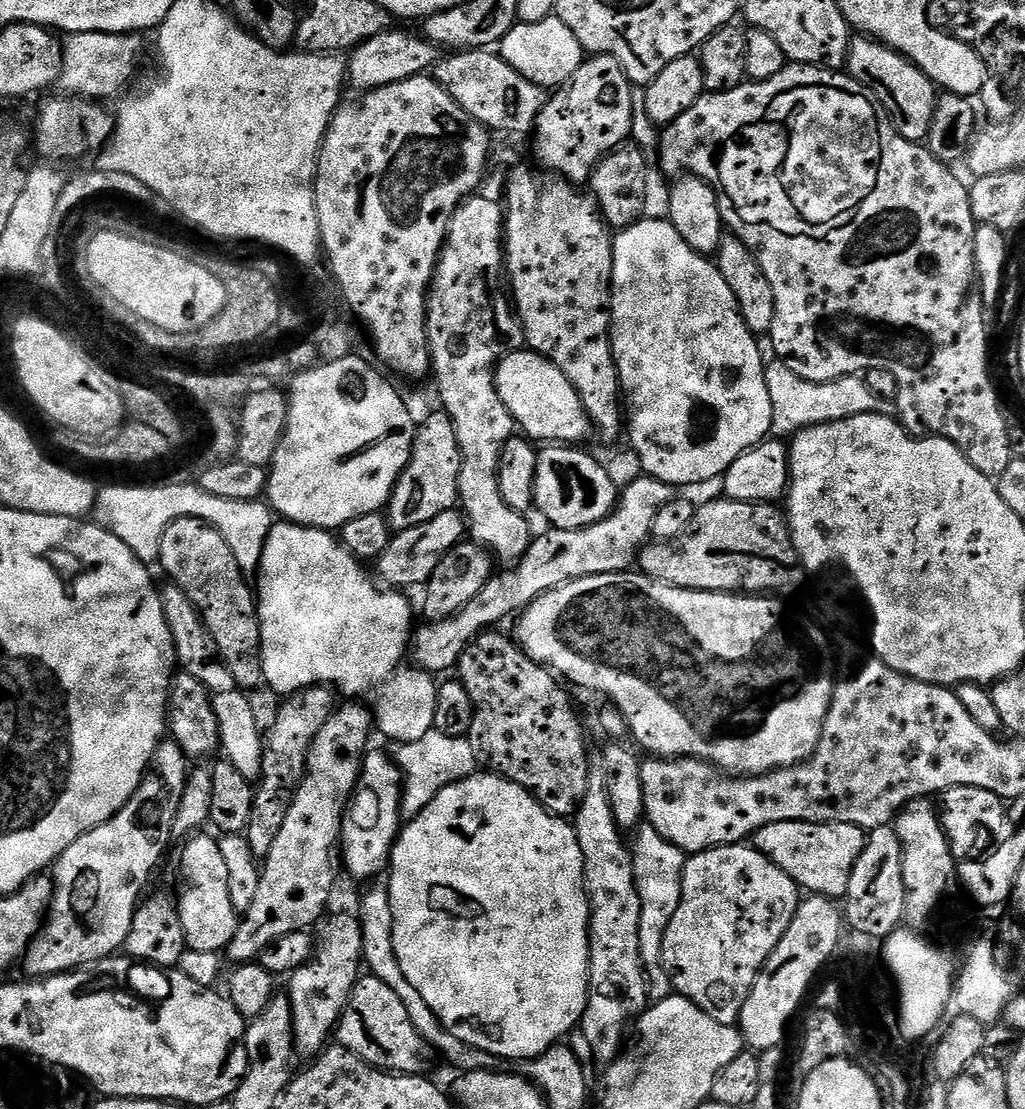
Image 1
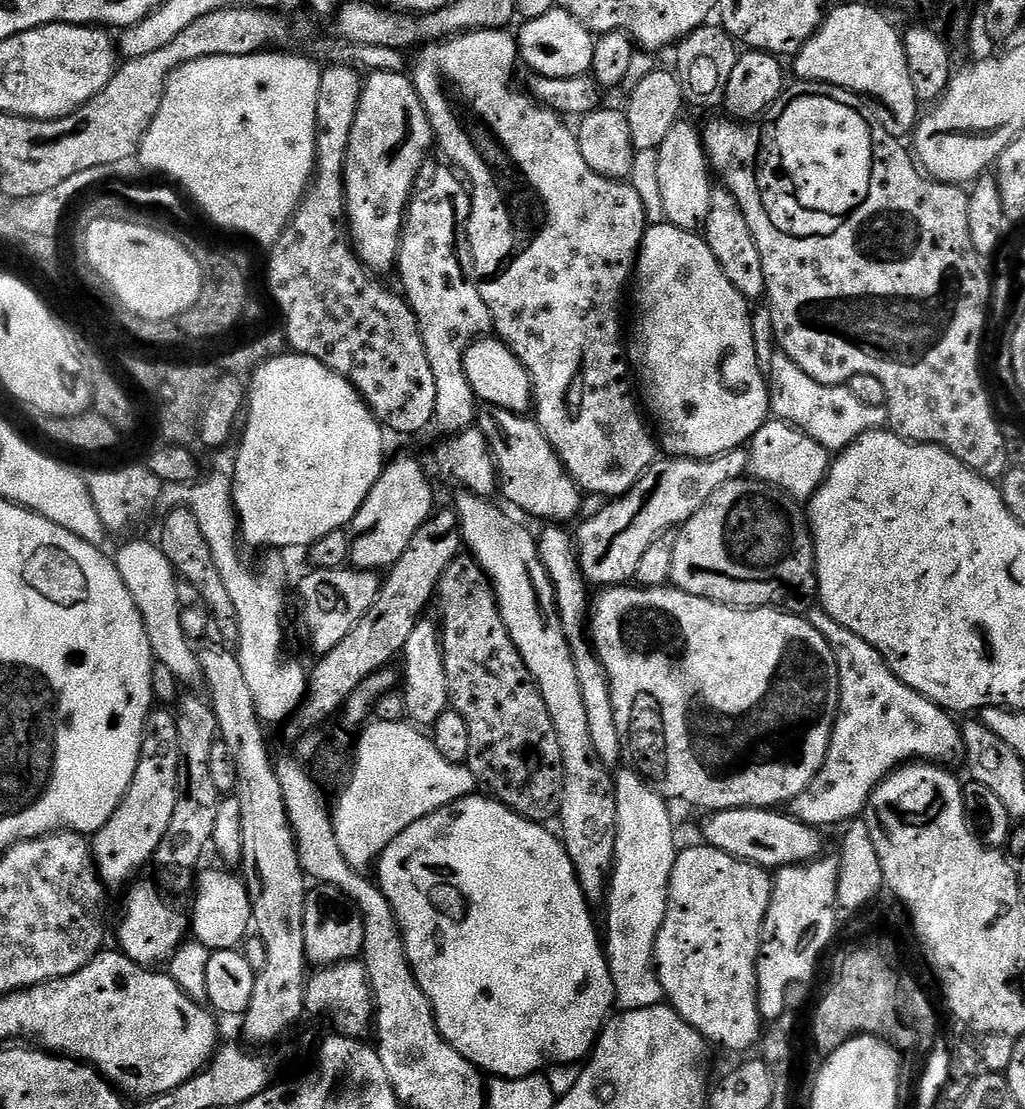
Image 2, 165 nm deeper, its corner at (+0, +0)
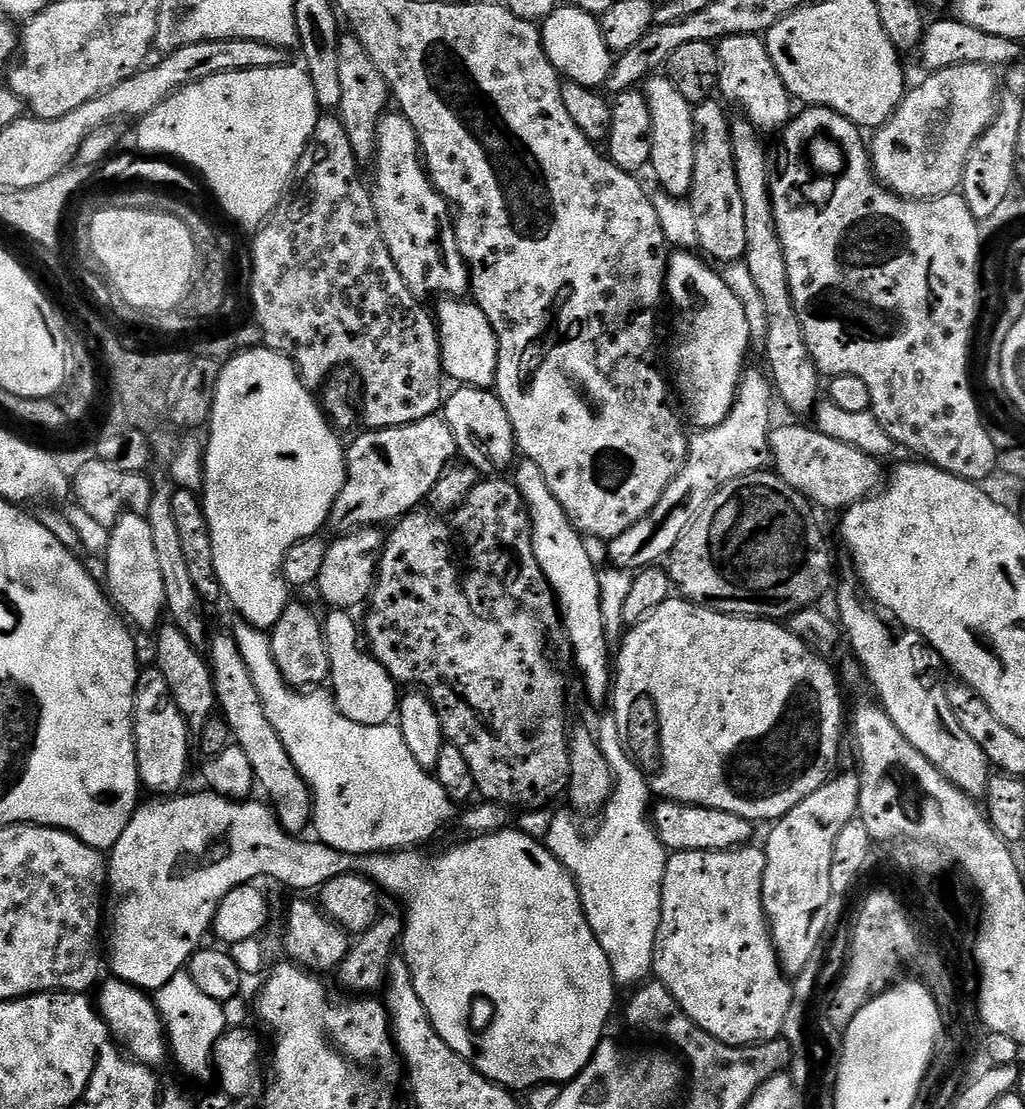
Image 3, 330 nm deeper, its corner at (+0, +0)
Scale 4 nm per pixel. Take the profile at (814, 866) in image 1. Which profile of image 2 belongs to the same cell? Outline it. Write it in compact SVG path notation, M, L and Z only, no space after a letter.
M731 808L705 815L703 843L730 854L735 860L759 864L765 870L779 870L790 864L806 864L821 855L824 840L817 829L803 824L792 815L766 808Z

